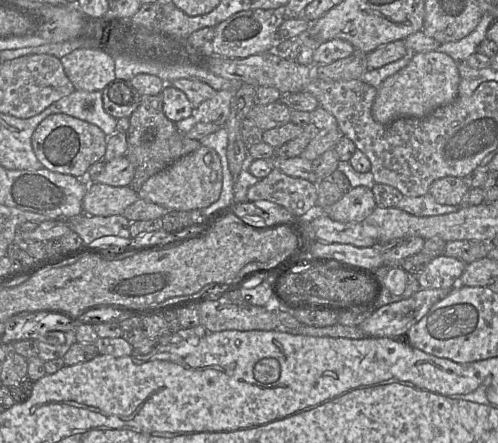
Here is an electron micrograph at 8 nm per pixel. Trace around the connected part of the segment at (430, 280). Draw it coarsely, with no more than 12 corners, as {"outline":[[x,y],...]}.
{"outline":[[437,256],[417,276],[423,289],[458,287],[466,263]]}

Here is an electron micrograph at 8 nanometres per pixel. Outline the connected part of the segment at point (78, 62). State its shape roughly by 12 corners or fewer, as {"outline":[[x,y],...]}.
{"outline":[[79,48],[60,60],[75,90],[116,79],[108,50]]}

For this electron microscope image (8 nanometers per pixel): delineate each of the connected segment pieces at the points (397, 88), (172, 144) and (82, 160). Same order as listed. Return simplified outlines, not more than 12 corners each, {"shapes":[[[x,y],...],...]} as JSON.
{"shapes":[[[415,53],[378,87],[381,124],[423,118],[458,96],[458,63]],[[161,93],[142,96],[125,156],[137,193],[201,147],[165,116]],[[58,113],[32,136],[44,168],[86,179],[108,136]]]}

